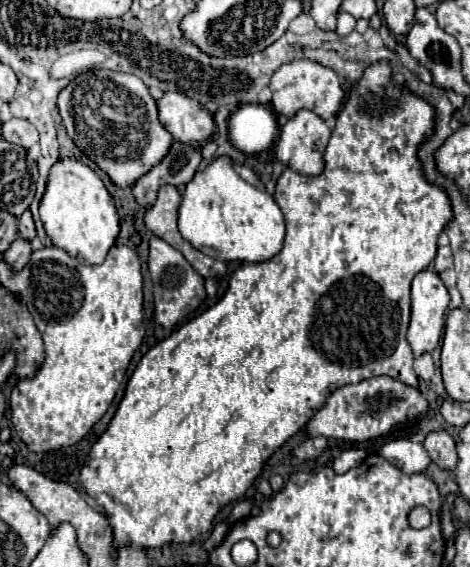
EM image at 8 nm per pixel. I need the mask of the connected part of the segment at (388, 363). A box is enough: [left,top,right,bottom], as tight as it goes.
[80,60,452,548]

